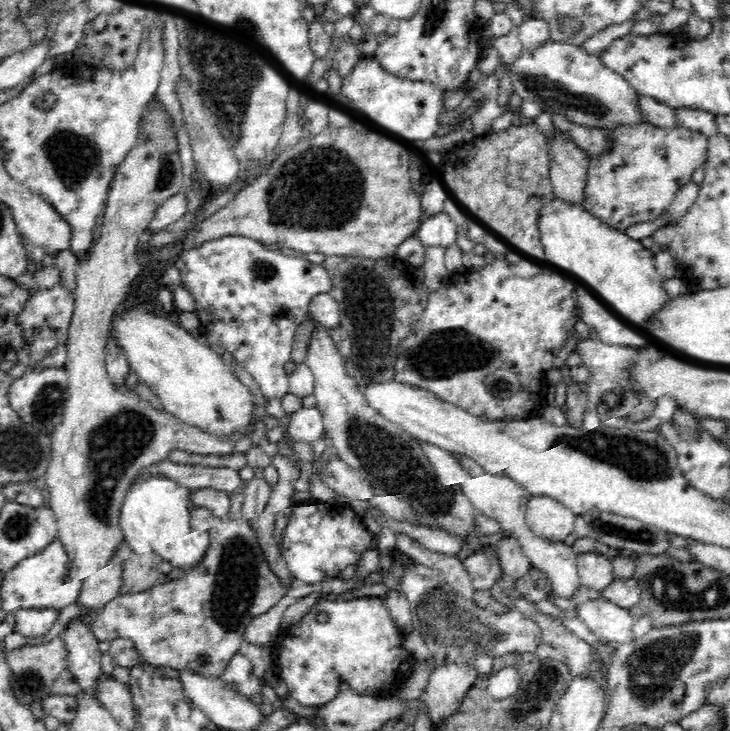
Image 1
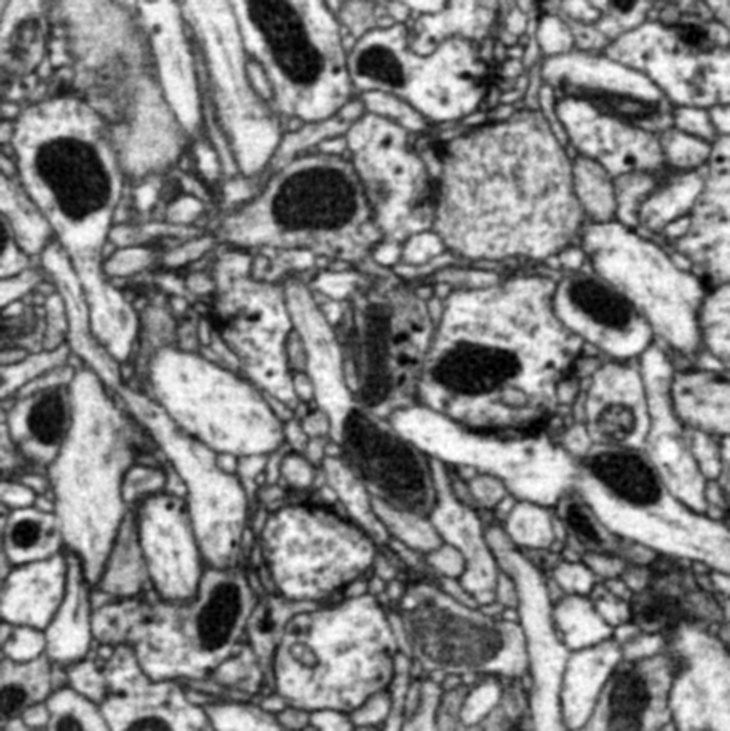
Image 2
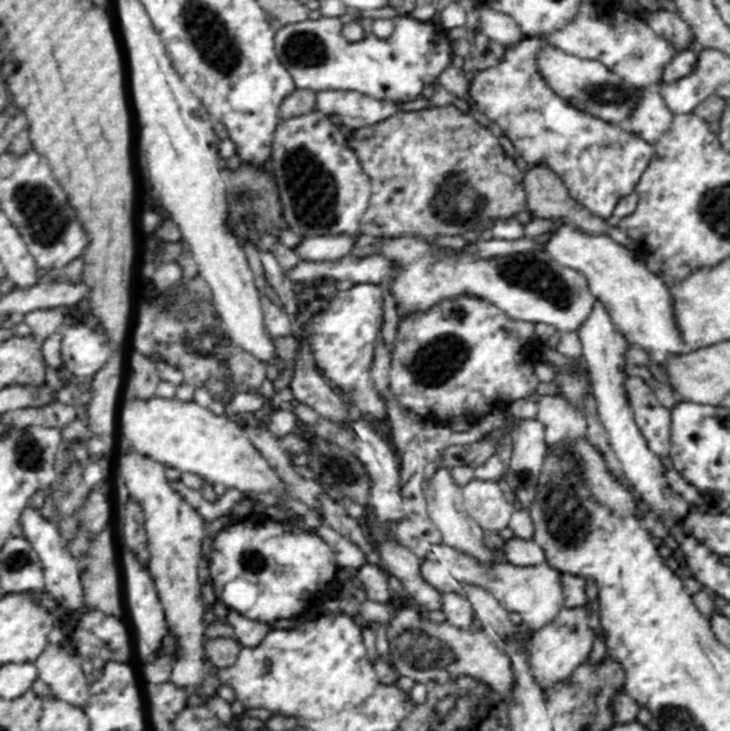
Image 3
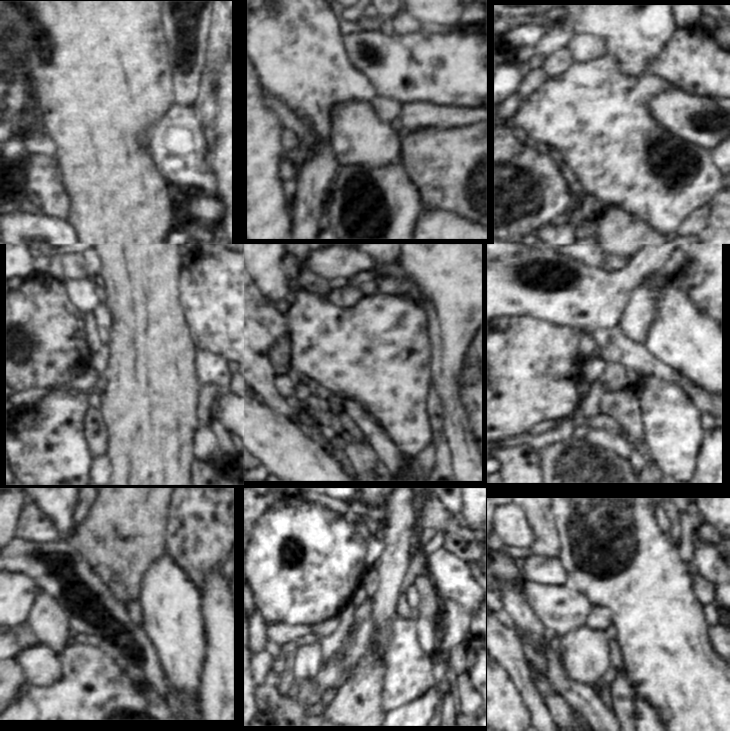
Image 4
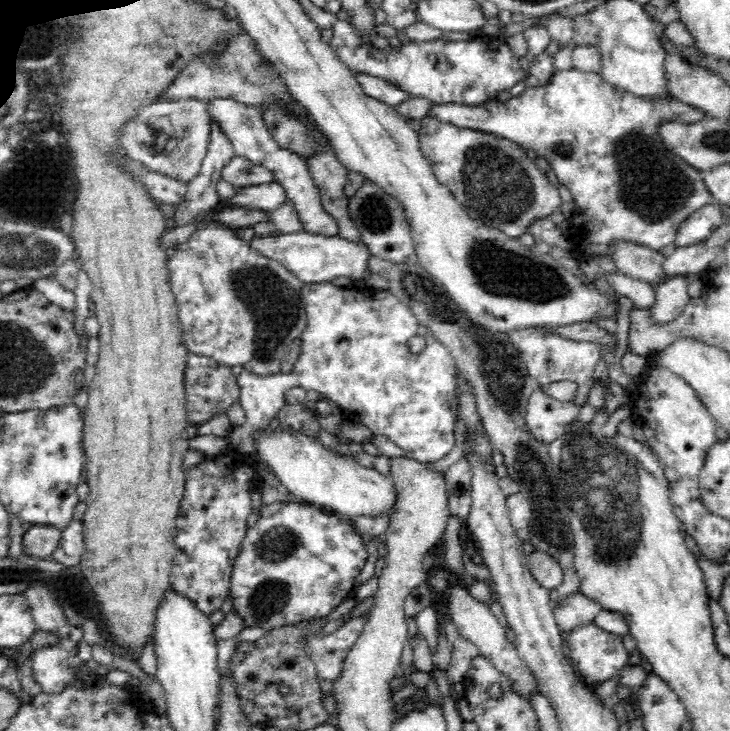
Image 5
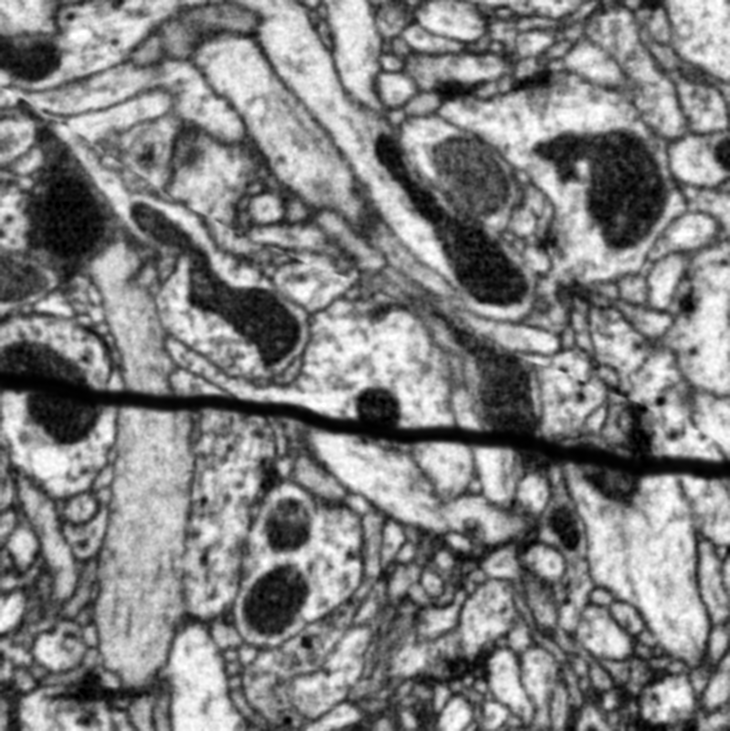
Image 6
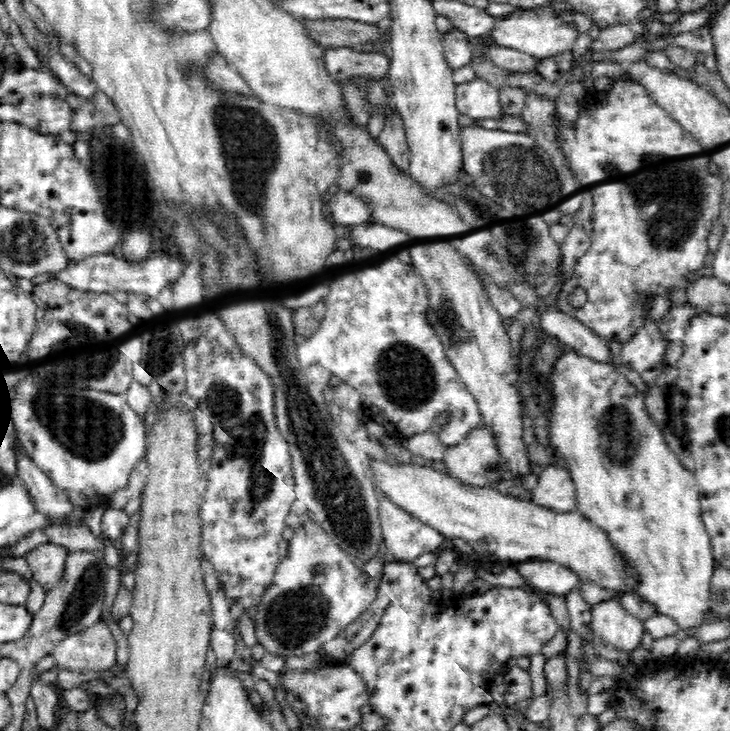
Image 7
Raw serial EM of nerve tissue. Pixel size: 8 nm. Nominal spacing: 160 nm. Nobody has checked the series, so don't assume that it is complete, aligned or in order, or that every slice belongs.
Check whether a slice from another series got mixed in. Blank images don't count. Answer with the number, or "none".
none

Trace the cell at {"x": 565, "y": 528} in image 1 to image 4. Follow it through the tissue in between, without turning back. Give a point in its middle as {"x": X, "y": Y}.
{"x": 510, "y": 523}

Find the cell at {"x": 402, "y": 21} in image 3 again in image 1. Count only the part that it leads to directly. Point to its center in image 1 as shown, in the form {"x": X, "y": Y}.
{"x": 405, "y": 112}

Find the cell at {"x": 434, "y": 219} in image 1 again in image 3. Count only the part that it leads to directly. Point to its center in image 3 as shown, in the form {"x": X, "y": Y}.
{"x": 331, "y": 248}

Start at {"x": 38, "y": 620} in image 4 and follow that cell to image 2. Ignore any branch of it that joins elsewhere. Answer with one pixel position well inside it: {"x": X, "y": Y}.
{"x": 83, "y": 677}

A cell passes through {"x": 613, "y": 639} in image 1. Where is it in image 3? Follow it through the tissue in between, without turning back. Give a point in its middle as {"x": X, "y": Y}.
{"x": 535, "y": 593}

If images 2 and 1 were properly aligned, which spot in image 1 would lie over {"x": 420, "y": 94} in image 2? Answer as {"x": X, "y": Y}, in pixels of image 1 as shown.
{"x": 402, "y": 112}

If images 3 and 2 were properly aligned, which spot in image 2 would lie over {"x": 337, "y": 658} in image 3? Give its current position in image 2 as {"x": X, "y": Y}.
{"x": 369, "y": 649}

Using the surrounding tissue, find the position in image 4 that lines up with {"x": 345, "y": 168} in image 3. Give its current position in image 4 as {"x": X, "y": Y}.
{"x": 402, "y": 177}

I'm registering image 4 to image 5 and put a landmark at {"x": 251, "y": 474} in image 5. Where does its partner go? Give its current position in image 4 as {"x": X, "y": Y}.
{"x": 247, "y": 464}

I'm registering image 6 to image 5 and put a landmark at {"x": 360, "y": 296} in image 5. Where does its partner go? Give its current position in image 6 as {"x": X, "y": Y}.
{"x": 368, "y": 316}

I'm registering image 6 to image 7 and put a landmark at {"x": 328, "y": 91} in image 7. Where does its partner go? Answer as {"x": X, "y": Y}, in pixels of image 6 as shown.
{"x": 269, "y": 79}

